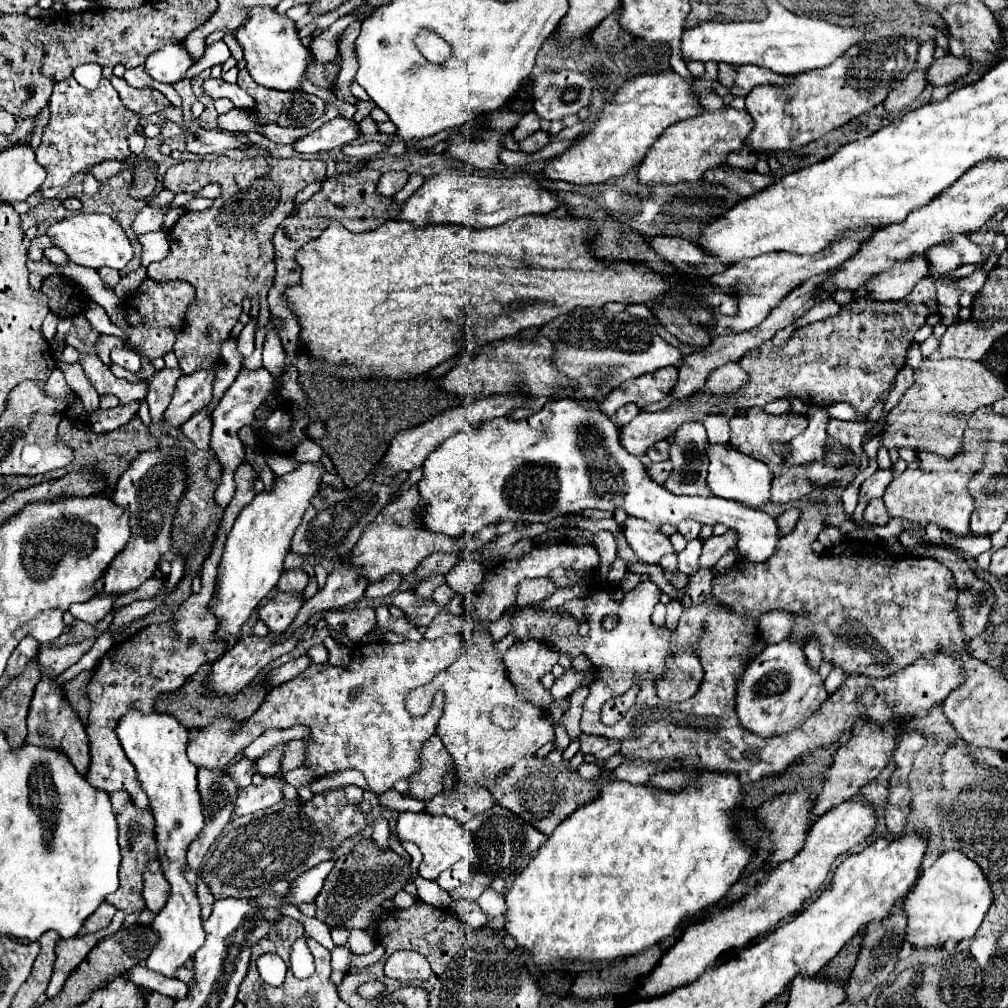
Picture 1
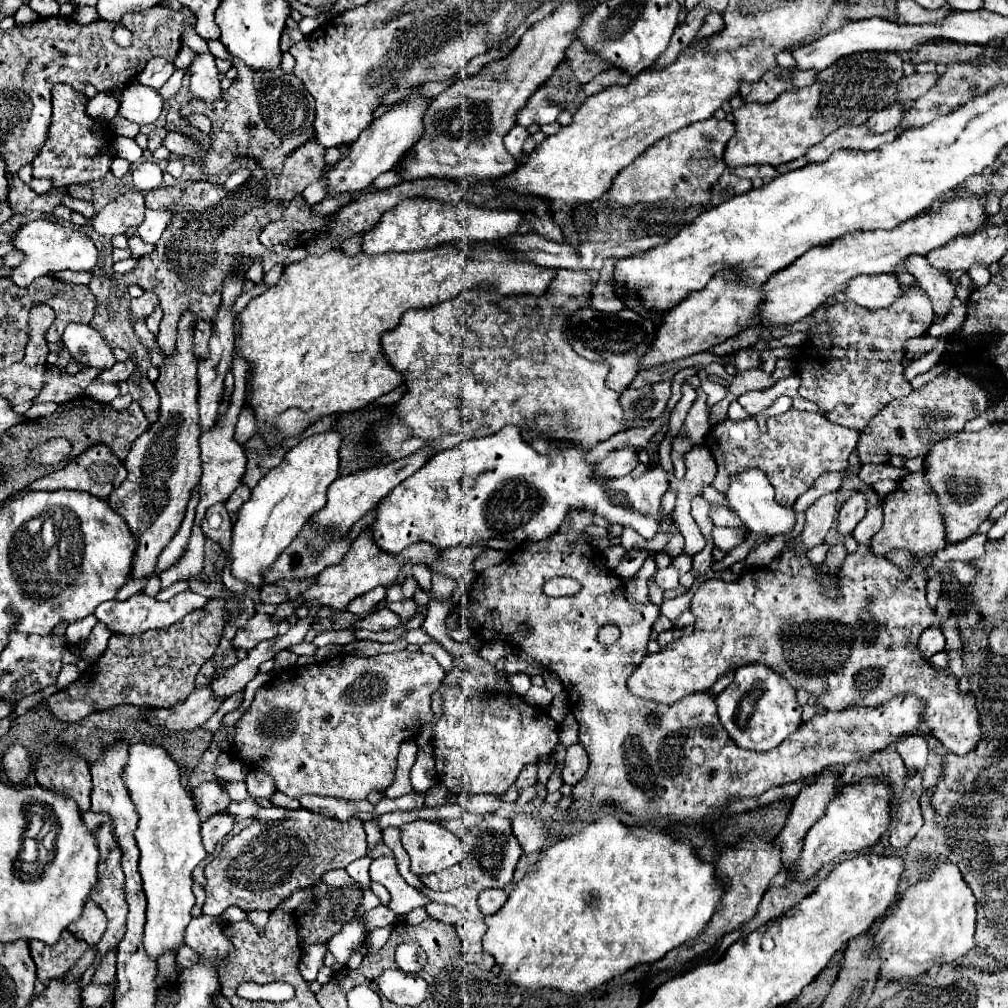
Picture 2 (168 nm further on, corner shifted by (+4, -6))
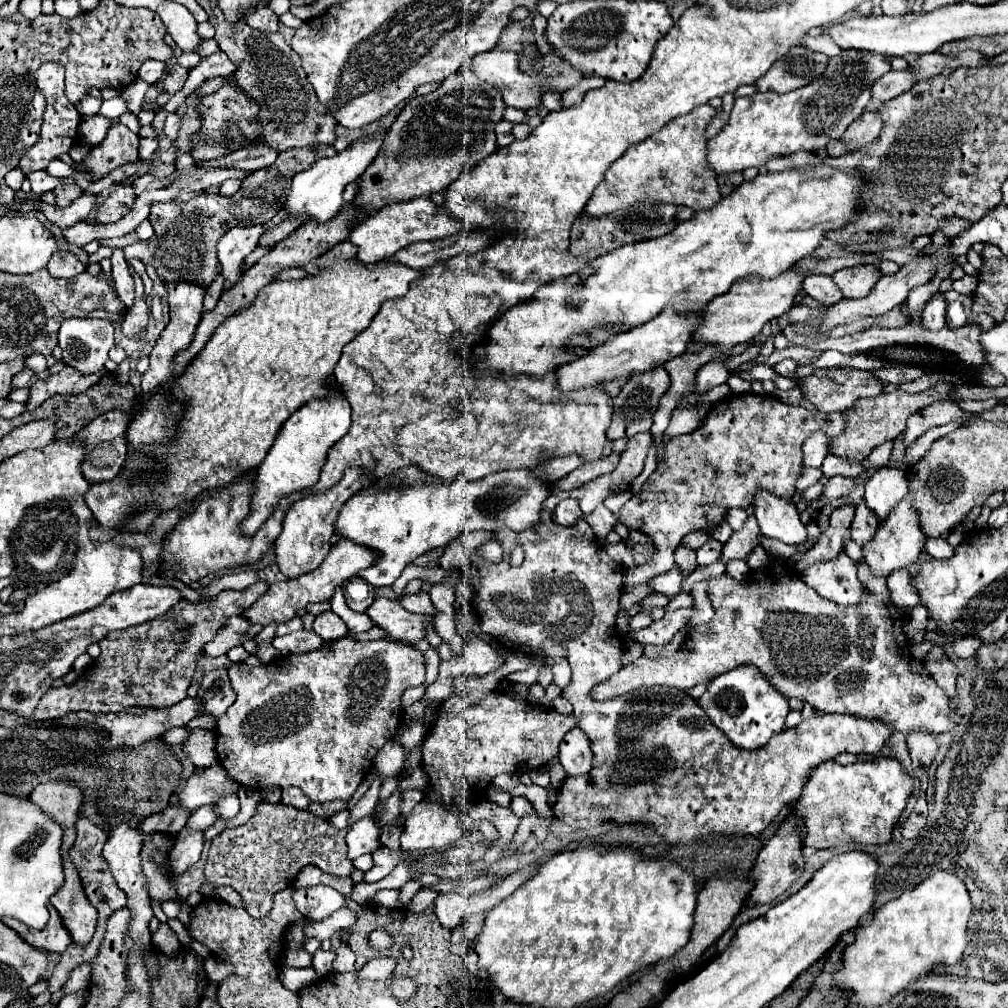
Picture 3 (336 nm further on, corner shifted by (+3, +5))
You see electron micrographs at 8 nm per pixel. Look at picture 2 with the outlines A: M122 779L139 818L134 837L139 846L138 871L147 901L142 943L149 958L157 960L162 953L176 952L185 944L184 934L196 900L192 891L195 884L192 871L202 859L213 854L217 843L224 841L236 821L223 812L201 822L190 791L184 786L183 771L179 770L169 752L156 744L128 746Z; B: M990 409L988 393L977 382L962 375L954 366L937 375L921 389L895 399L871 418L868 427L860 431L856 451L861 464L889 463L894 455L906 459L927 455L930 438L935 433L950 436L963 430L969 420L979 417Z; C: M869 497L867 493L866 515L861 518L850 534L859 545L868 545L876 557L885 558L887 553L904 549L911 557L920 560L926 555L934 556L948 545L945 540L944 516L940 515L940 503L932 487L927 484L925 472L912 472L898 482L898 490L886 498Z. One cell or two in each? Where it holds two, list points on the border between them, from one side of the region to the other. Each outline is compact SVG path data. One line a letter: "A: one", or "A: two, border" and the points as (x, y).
A: two, border (201, 822), (199, 828), (200, 841), (206, 855)
B: one
C: two, border (882, 499), (883, 520), (880, 528), (869, 539), (868, 546)

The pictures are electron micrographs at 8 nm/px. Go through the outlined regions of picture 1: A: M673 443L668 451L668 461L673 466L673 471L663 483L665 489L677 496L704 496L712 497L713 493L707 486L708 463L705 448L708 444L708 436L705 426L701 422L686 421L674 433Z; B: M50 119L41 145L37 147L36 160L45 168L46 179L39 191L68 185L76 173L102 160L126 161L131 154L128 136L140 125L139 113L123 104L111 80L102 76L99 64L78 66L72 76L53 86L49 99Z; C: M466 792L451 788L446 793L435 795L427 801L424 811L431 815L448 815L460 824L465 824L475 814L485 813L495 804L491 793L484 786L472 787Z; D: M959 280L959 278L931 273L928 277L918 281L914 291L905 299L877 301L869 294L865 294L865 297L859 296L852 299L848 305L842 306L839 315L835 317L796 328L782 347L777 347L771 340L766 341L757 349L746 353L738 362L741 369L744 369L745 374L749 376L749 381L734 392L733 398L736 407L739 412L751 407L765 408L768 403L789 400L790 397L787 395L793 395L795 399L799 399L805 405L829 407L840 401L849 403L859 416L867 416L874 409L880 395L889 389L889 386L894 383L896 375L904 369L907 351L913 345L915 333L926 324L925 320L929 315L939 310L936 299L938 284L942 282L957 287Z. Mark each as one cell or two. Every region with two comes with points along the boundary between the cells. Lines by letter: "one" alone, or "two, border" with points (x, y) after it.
A: one
B: two, border (71, 76), (83, 86), (92, 89), (97, 86), (102, 76)
C: one
D: one

